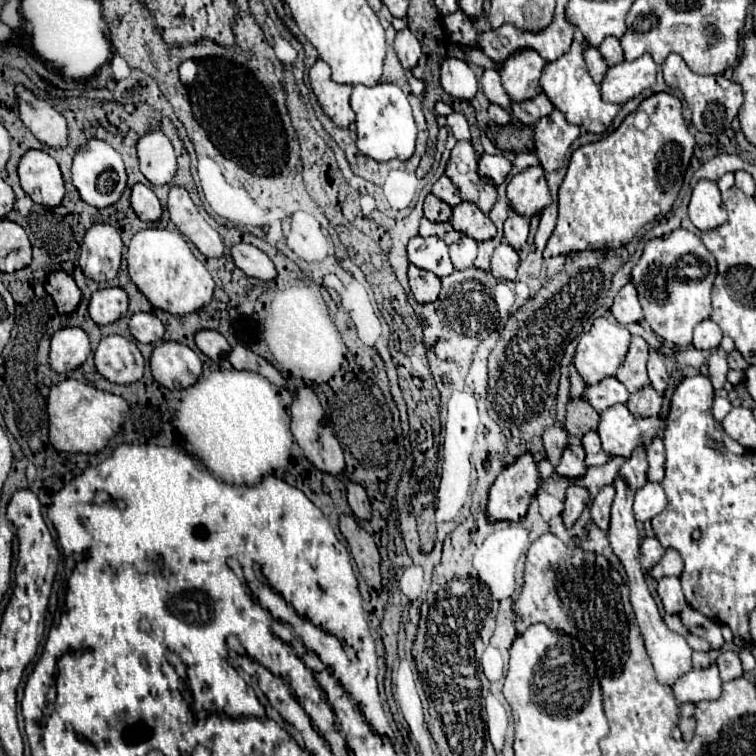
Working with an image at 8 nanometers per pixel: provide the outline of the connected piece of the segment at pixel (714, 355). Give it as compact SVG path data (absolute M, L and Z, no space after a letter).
M713 350L707 356L707 368L709 368L709 378L713 382L713 388L719 390L723 388L725 380L727 380L727 372L729 372L729 364L727 364L727 356L721 350Z

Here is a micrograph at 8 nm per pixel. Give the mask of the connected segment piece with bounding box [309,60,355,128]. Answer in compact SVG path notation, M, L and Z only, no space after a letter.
M317 60L315 66L309 72L311 88L323 108L323 112L339 126L353 126L355 124L355 112L349 106L351 86L349 84L337 84L331 80L331 70L327 62Z

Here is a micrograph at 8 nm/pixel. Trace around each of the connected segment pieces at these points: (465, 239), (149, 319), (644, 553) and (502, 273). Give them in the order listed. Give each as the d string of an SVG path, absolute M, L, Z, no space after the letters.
M461 236L457 244L451 244L451 260L457 270L467 270L473 266L473 260L477 256L477 242L469 236Z
M137 312L131 316L129 330L137 342L159 342L165 334L163 322L151 312Z
M645 538L641 542L641 566L645 570L653 568L661 560L663 554L665 554L665 548L659 544L657 538Z
M503 240L493 252L491 274L499 280L515 280L517 278L517 266L519 266L517 252Z

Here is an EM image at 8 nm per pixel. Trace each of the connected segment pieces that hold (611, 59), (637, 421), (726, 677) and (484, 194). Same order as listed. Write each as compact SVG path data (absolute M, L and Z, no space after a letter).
M607 36L601 44L599 44L599 52L601 56L605 58L605 62L609 66L615 66L623 60L623 50L621 50L621 44L619 44L619 38L615 36Z
M617 404L601 412L601 422L597 434L601 438L603 450L611 456L629 458L635 448L649 446L665 428L665 418L649 416L641 418L629 412L625 404Z
M727 650L723 652L719 658L717 658L717 666L719 666L719 672L721 672L721 680L723 682L729 682L729 680L735 680L735 678L741 678L743 676L743 668L741 668L741 660L735 652Z
M457 142L451 150L445 174L459 188L461 200L473 202L483 214L489 214L495 202L495 186L487 184L477 174L477 158L471 142Z

